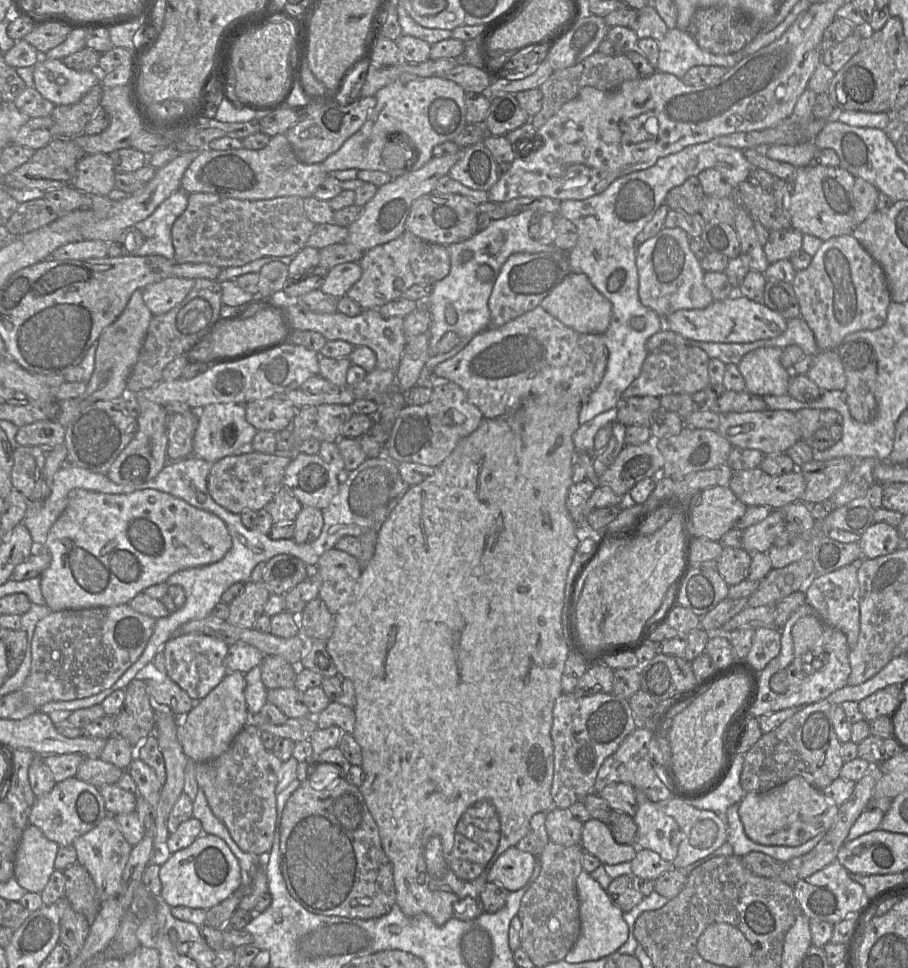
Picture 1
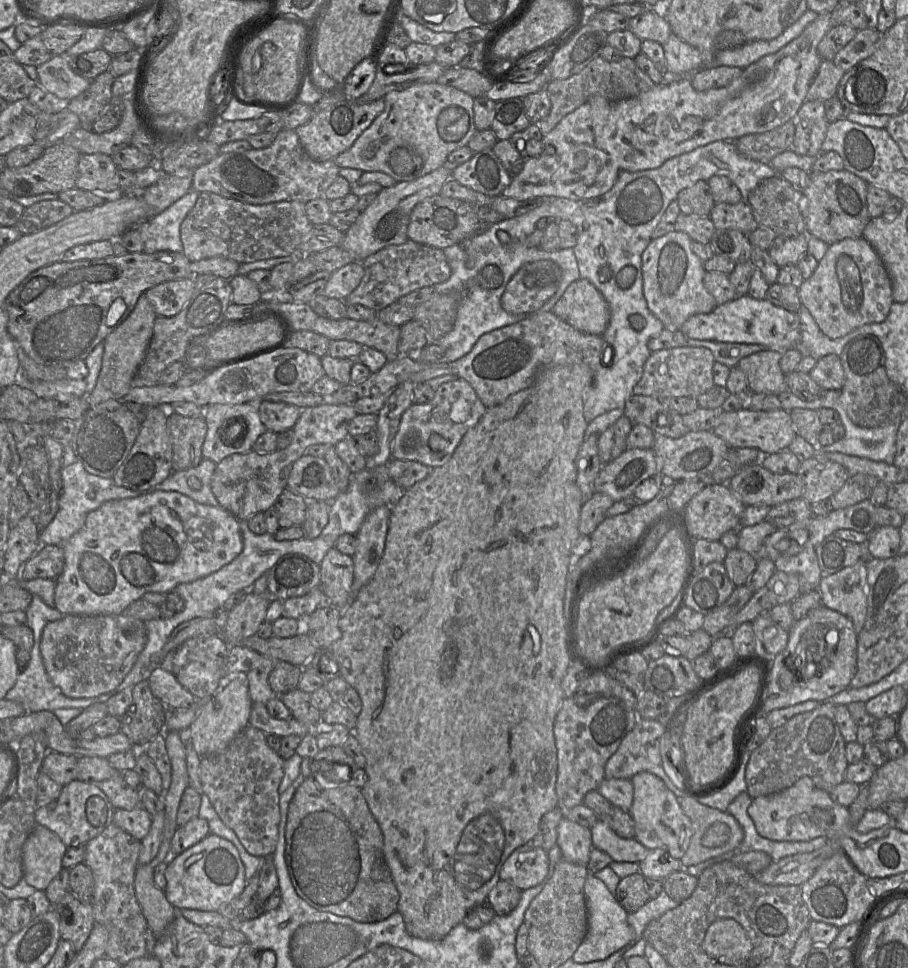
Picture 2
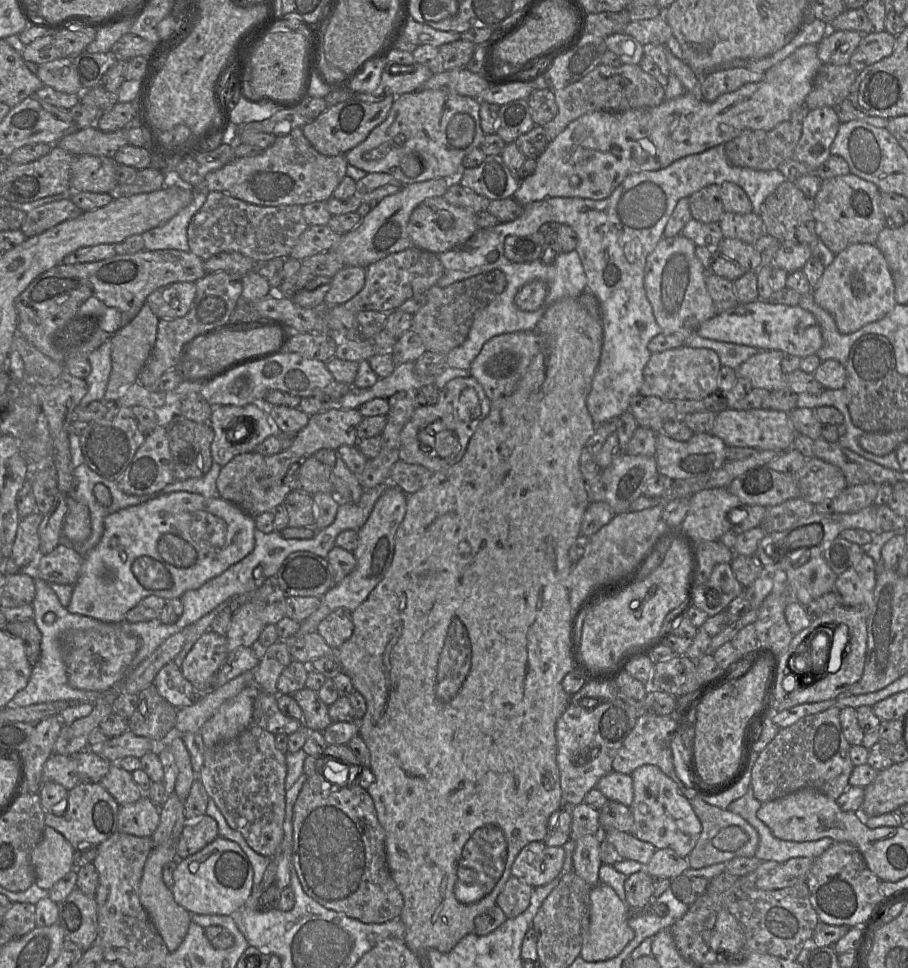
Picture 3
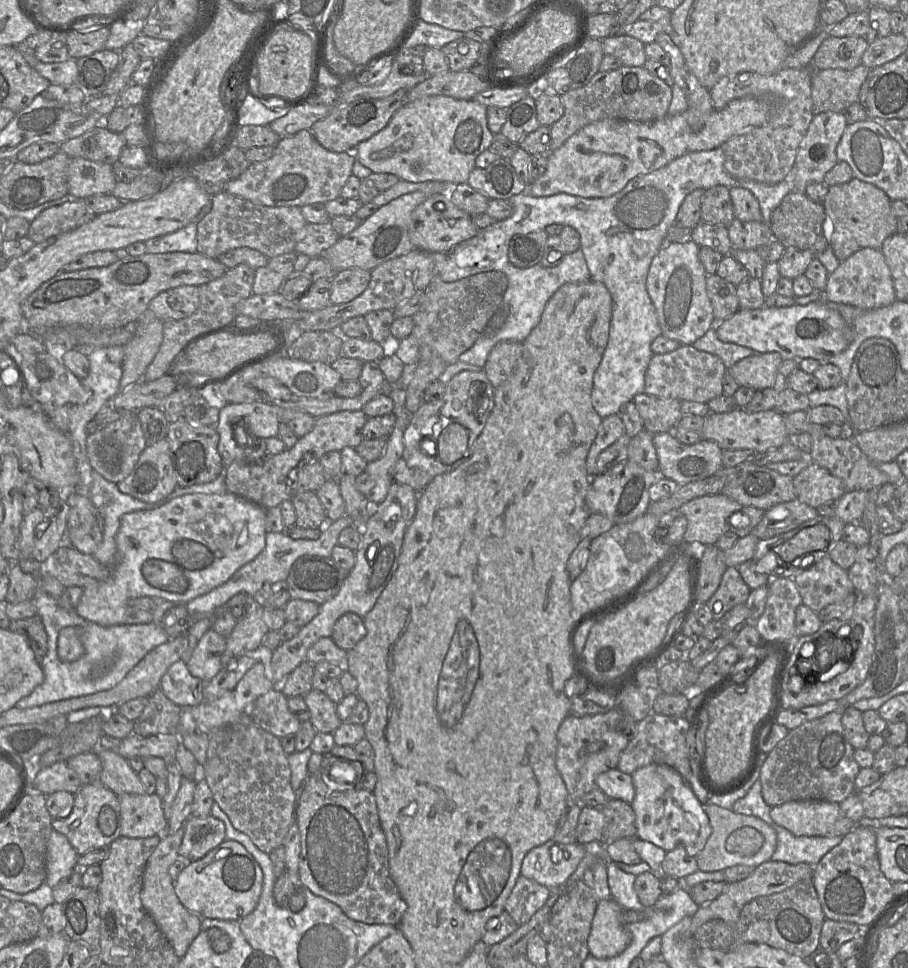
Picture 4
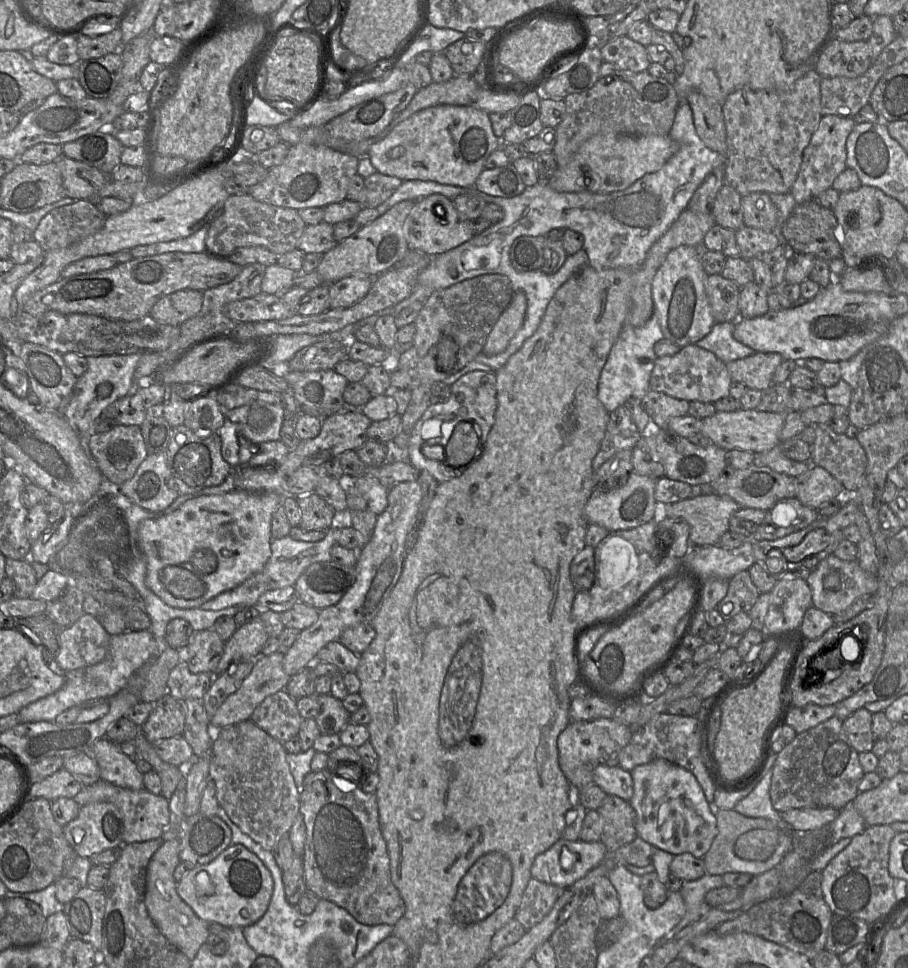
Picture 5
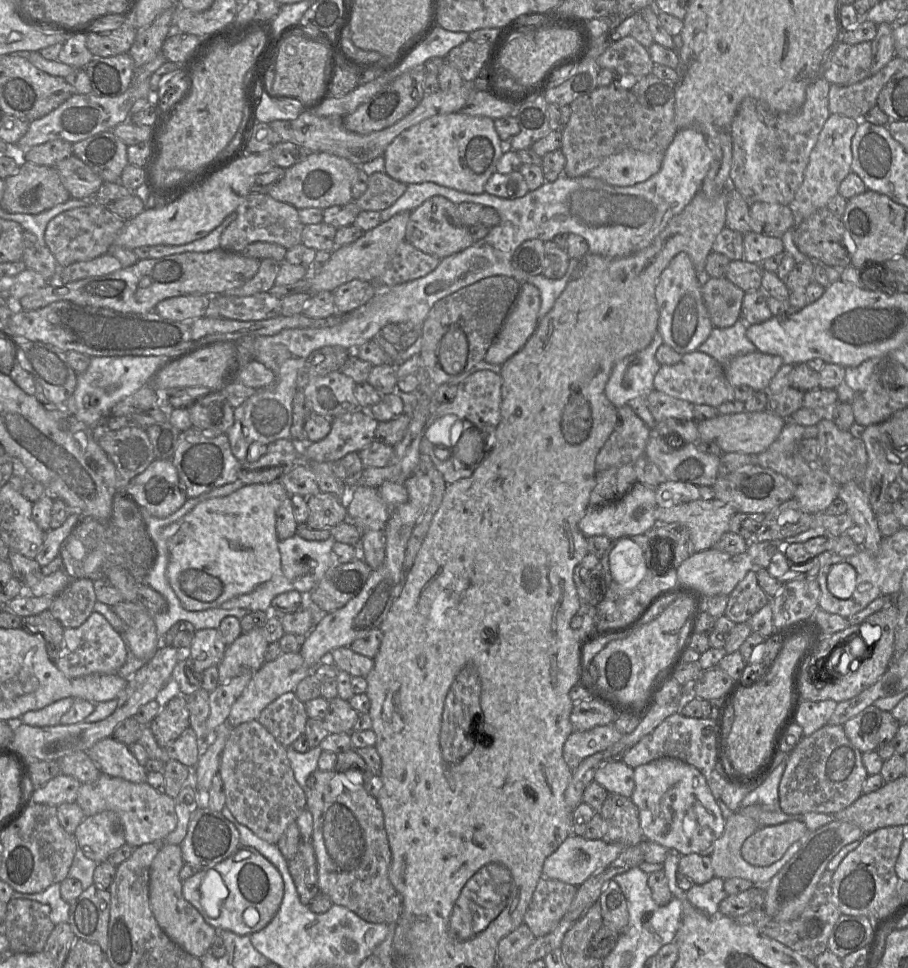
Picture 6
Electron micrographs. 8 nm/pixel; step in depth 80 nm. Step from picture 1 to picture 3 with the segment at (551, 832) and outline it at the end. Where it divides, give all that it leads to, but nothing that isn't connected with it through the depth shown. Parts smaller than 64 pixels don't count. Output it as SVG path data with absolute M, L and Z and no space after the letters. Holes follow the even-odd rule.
M587 834L571 841L574 871L591 887L600 883L599 869L601 835Z

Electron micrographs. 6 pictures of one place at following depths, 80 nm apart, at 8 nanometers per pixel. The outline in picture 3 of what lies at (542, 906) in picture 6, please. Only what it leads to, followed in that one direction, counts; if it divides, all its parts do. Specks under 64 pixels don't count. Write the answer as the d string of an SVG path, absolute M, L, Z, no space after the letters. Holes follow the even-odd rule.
M511 876L496 899L498 906L510 918L523 913L529 906L534 887Z

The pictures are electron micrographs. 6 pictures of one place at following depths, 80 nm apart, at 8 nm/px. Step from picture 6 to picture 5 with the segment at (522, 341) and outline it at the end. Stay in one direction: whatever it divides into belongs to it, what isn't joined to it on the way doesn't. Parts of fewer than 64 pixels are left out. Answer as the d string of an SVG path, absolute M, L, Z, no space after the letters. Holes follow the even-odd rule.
M515 292L510 304L498 318L487 337L482 351L485 355L497 355L506 350L511 339L523 325L526 309L525 293Z

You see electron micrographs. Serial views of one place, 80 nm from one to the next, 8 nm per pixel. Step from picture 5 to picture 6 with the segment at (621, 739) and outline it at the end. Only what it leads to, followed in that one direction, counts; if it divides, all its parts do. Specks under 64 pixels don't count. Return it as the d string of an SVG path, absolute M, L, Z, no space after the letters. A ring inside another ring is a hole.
M613 723L597 726L587 731L573 731L563 746L563 757L575 770L587 757L603 751L623 737Z

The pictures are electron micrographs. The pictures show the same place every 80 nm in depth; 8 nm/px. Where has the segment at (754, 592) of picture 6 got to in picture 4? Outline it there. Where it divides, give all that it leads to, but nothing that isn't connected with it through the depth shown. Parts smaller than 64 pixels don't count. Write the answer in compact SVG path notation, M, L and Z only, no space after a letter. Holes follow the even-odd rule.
M727 567L714 595L706 602L715 620L739 604L745 604L751 589L744 582L737 568Z

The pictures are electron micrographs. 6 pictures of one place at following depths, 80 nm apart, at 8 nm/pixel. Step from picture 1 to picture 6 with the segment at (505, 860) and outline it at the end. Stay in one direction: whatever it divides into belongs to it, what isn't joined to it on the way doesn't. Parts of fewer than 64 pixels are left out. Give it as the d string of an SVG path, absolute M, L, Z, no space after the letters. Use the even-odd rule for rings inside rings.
M569 835L543 864L543 877L581 885L595 871L608 866L628 846L606 839Z

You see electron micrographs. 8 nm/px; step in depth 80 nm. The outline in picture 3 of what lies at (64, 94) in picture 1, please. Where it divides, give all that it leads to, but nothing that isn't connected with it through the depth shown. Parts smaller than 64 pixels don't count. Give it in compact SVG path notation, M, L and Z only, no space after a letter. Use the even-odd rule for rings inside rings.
M61 57L38 65L38 78L46 86L67 94L82 93L82 85L72 64L72 59Z

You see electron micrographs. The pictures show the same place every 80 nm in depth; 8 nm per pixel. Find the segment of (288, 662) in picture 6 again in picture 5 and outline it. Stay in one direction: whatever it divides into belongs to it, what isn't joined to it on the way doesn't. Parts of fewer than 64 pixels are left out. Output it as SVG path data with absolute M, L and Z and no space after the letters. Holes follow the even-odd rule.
M275 652L271 655L261 655L255 660L254 667L245 678L240 688L231 694L219 707L216 713L210 717L210 725L213 730L249 720L256 707L268 696L284 690L291 676L284 671L284 653Z

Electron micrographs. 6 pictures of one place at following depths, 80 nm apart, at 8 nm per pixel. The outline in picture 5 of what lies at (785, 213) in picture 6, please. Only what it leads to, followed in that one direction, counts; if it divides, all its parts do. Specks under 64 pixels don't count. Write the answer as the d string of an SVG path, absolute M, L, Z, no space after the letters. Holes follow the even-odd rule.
M750 193L741 197L741 207L745 226L779 232L778 210L766 193Z

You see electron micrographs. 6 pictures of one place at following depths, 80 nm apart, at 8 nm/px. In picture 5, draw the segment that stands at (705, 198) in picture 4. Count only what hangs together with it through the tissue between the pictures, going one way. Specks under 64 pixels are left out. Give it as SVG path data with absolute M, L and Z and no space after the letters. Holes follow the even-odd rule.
M728 184L718 191L710 213L715 224L736 231L745 226L741 207L741 195Z

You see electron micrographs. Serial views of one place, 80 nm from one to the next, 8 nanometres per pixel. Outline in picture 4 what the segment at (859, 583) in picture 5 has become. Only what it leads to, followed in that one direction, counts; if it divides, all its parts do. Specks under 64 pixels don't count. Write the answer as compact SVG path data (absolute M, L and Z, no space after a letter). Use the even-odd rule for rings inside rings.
M816 552L817 562L793 578L802 603L815 612L854 593L848 570L835 564L828 555L823 556L823 552Z

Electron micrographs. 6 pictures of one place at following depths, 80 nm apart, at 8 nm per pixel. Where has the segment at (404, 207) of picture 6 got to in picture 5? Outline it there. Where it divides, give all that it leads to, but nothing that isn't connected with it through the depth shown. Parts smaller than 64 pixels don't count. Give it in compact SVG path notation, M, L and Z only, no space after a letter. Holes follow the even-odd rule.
M402 181L397 190L385 202L376 207L376 209L379 212L379 215L382 215L391 207L404 200L417 201L432 194L442 194L453 200L458 195L472 192L472 189L473 188L462 188L432 181Z

